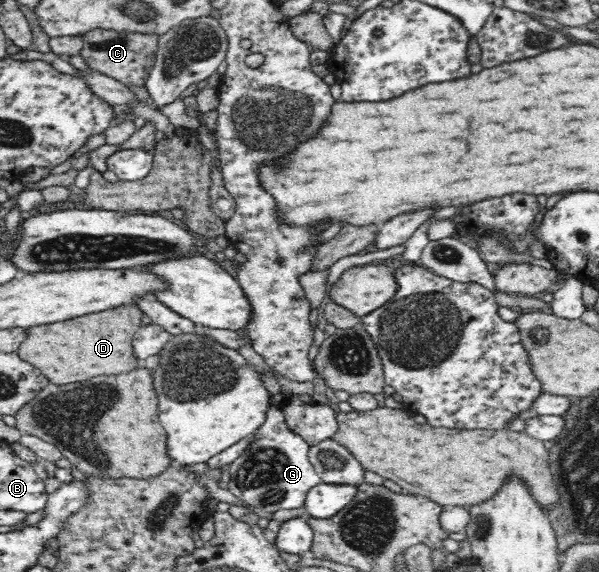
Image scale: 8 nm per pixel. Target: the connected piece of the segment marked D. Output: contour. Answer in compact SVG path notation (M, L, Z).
M125 304L101 313L85 315L81 319L69 319L69 323L27 328L26 338L21 342L18 355L39 369L48 383L53 385L77 383L95 375L117 375L123 371L131 371L133 367L137 367L131 341L137 333L143 314L136 304Z

